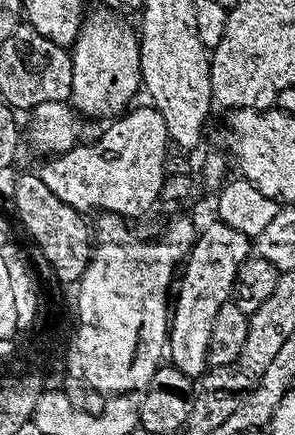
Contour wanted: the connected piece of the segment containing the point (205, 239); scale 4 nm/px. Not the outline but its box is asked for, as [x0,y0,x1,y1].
[167,223,250,381]

